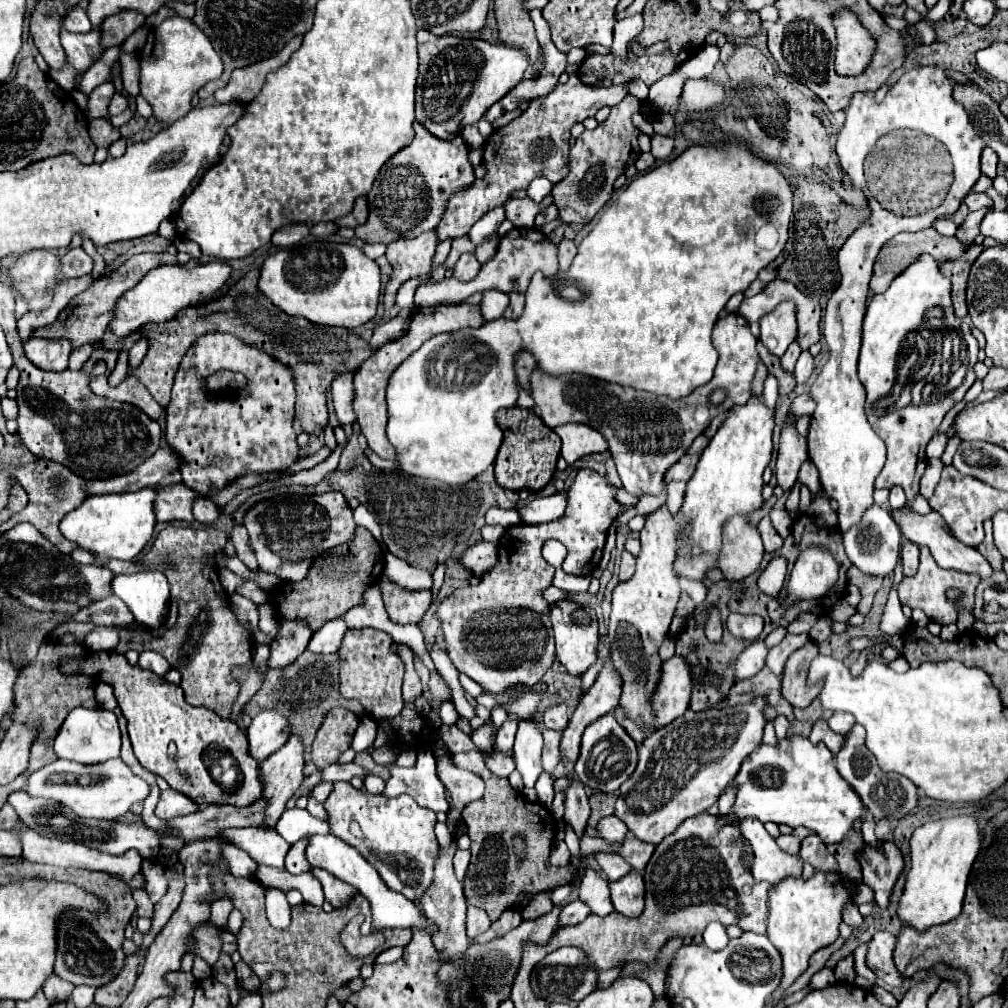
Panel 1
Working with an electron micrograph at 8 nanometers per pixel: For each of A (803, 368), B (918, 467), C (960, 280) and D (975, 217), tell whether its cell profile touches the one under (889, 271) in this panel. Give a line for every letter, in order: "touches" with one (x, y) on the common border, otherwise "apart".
A: apart
B: touches (905, 269)
C: touches (956, 258)
D: touches (962, 240)

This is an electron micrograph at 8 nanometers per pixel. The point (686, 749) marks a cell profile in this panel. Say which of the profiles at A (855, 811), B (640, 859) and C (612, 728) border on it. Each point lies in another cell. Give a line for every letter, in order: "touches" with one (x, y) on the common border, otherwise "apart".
A: touches (743, 761)
B: touches (641, 839)
C: touches (633, 771)

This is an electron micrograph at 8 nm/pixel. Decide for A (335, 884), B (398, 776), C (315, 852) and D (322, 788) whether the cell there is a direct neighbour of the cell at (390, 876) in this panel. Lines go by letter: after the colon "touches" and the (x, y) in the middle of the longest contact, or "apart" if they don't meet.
A: apart
B: touches (411, 796)
C: touches (373, 867)
D: touches (329, 793)

